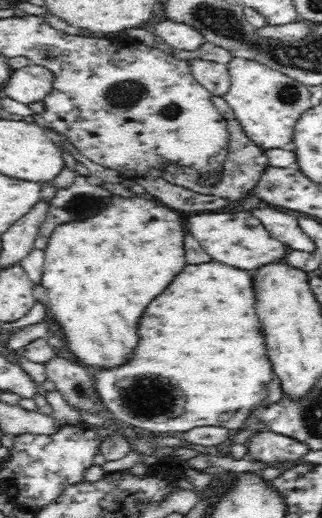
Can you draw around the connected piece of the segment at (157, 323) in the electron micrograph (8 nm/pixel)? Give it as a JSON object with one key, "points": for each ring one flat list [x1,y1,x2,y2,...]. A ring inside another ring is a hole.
{"points":[[203,263,203,265,187,265,177,281,161,293,145,311,145,319,141,321,141,343,135,351,135,359,129,367,116,370,97,370,94,380,97,394,101,396,106,407,115,418,124,420,127,426,141,427,149,432,185,433,196,427,223,427,239,429,247,427,247,417,261,405,265,397,265,389,273,383,273,369,267,357,265,339,261,333,261,323,255,313,255,289,253,289,253,271,241,271,235,267,227,267,223,263],[165,377,171,385,179,385,183,393,187,393,187,403,181,417,175,419,141,419,133,413,133,409,117,409,123,399,123,379,151,379]]}

